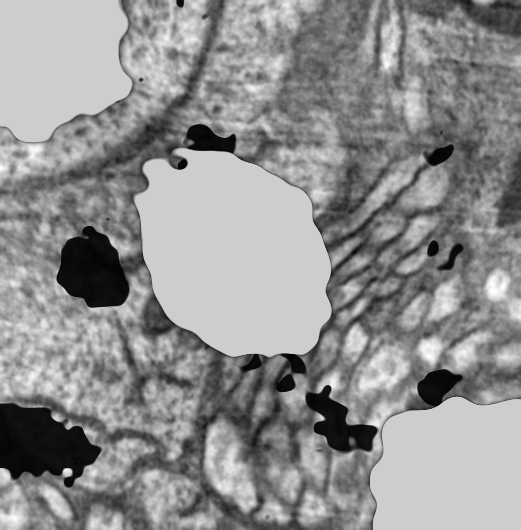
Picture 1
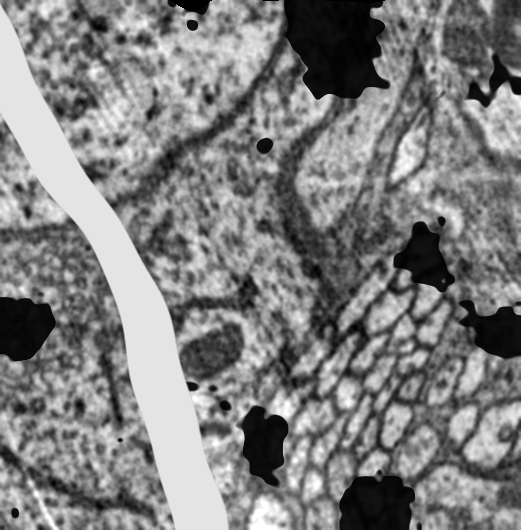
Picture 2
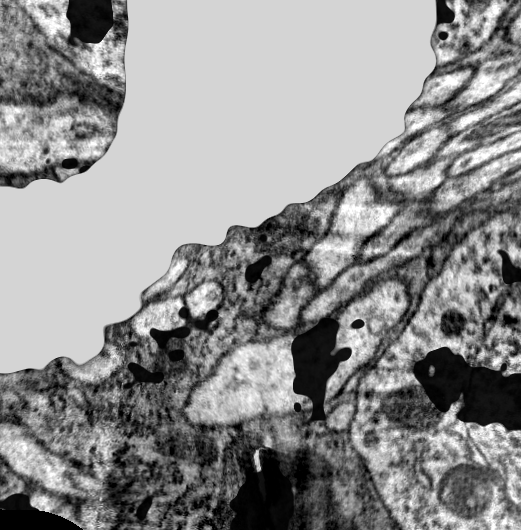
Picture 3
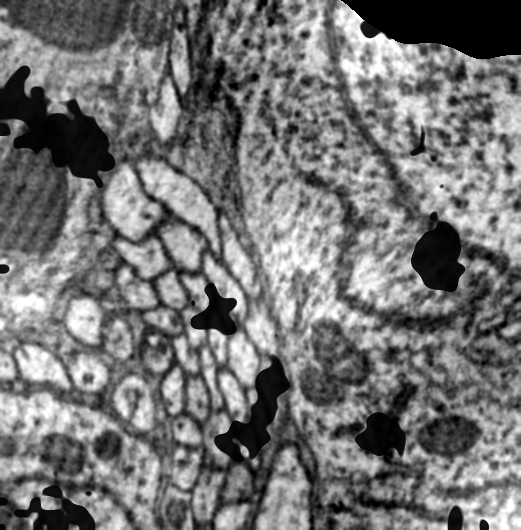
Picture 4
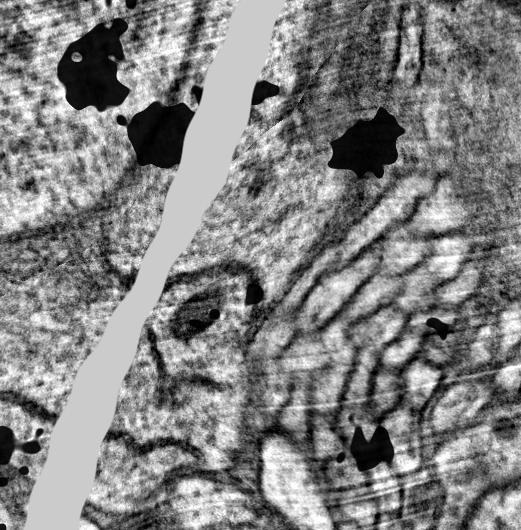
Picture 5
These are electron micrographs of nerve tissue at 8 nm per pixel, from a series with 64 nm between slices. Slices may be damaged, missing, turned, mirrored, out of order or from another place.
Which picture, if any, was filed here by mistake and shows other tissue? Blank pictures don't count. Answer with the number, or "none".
3

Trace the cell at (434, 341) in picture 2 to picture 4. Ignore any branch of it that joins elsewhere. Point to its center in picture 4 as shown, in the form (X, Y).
(140, 294)

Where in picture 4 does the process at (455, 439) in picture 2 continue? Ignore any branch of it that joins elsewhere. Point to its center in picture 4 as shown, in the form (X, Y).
(86, 373)

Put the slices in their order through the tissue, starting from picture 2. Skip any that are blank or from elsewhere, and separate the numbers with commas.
2, 5, 1, 4

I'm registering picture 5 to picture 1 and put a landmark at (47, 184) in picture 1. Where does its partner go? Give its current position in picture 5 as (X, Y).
(60, 236)

